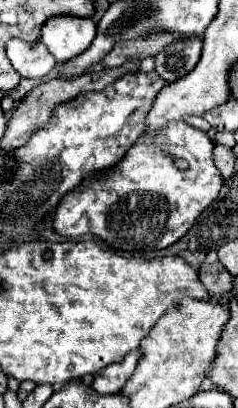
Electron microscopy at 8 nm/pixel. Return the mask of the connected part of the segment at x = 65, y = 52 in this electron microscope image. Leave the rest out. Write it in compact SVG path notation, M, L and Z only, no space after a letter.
M54 16L42 28L42 42L58 62L68 62L84 52L96 36L96 24L90 18Z

